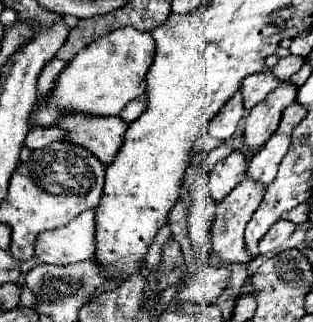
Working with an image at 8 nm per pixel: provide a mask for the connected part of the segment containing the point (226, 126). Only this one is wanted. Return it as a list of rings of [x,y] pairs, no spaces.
[[[236,93],[206,125],[206,135],[226,141],[234,135],[240,119],[244,115],[244,105],[242,105],[242,95]]]

